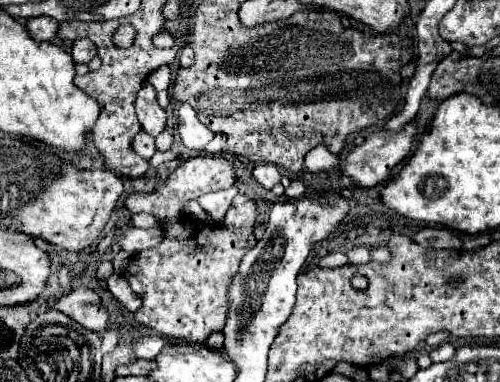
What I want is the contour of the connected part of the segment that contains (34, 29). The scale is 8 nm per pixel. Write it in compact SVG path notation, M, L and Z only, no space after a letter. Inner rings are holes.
M32 18L28 20L28 32L36 42L50 42L56 38L60 22L54 18Z

